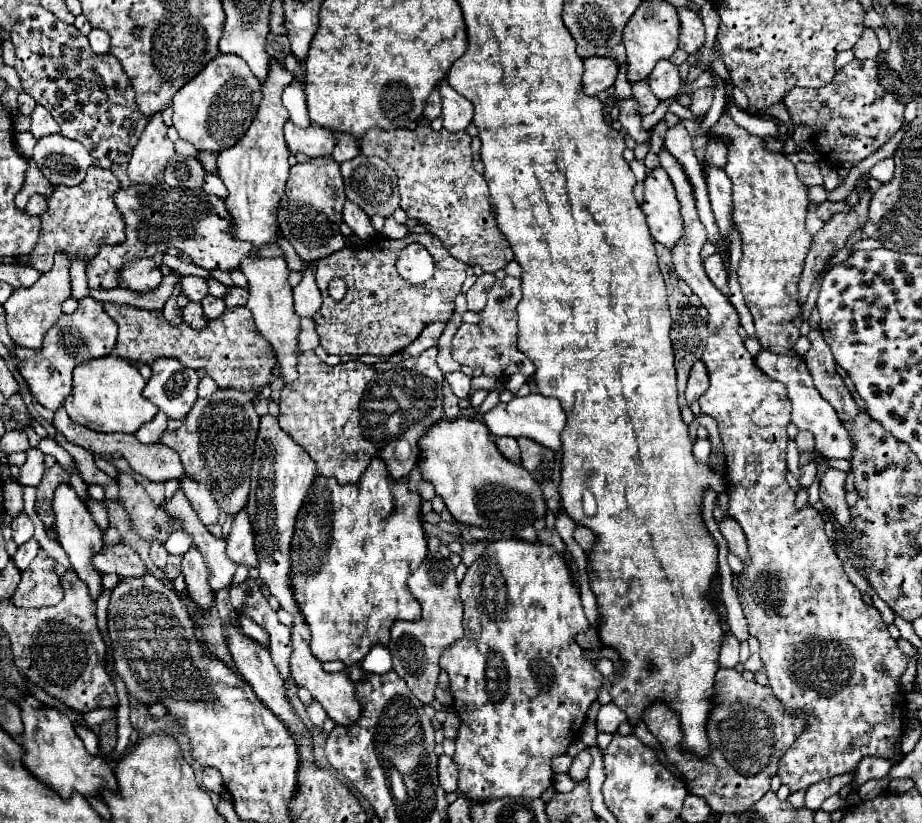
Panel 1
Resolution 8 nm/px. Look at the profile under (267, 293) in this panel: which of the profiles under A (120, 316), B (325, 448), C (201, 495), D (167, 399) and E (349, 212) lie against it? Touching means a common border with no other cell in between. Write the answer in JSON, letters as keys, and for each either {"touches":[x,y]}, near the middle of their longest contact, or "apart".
{"A":{"touches":[260,332]},"B":{"touches":[296,370]},"C":"apart","D":"apart","E":"apart"}

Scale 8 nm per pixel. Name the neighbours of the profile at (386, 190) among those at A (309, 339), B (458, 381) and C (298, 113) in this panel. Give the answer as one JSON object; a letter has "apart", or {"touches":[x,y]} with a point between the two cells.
{"A":"apart","B":"apart","C":"apart"}

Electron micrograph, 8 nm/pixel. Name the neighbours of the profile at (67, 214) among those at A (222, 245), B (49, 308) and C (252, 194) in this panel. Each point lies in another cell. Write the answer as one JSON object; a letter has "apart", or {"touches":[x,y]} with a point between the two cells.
{"A":{"touches":[124,222]},"B":{"touches":[53,260]},"C":"apart"}

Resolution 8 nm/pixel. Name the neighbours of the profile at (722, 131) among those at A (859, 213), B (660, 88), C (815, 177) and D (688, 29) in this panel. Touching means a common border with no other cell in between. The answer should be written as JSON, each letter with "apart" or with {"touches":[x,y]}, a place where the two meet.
{"A":{"touches":[802,271]},"B":"apart","C":{"touches":[799,178]},"D":"apart"}

